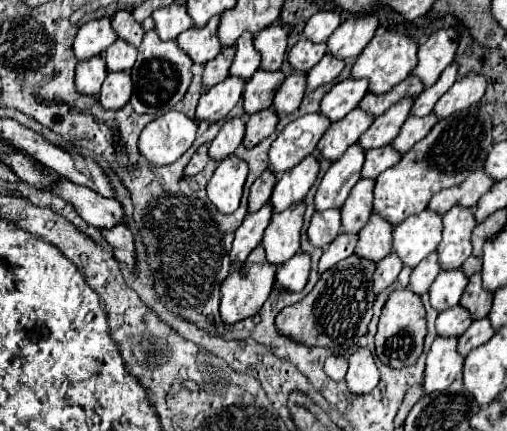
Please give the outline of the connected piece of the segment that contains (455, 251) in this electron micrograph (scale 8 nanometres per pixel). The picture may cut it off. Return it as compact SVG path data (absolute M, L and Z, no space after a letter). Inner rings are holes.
M453 206L443 216L443 240L437 248L441 270L455 270L471 254L471 232L475 228L473 208Z

